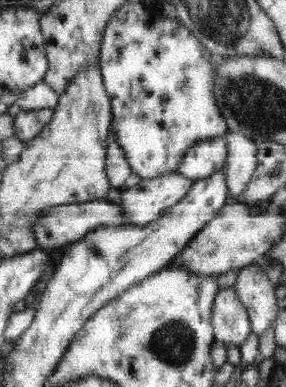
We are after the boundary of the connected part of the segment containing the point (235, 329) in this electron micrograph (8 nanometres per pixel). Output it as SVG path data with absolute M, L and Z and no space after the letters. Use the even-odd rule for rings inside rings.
M235 287L218 291L211 311L211 321L215 341L225 346L240 347L252 333L247 308L239 301Z

